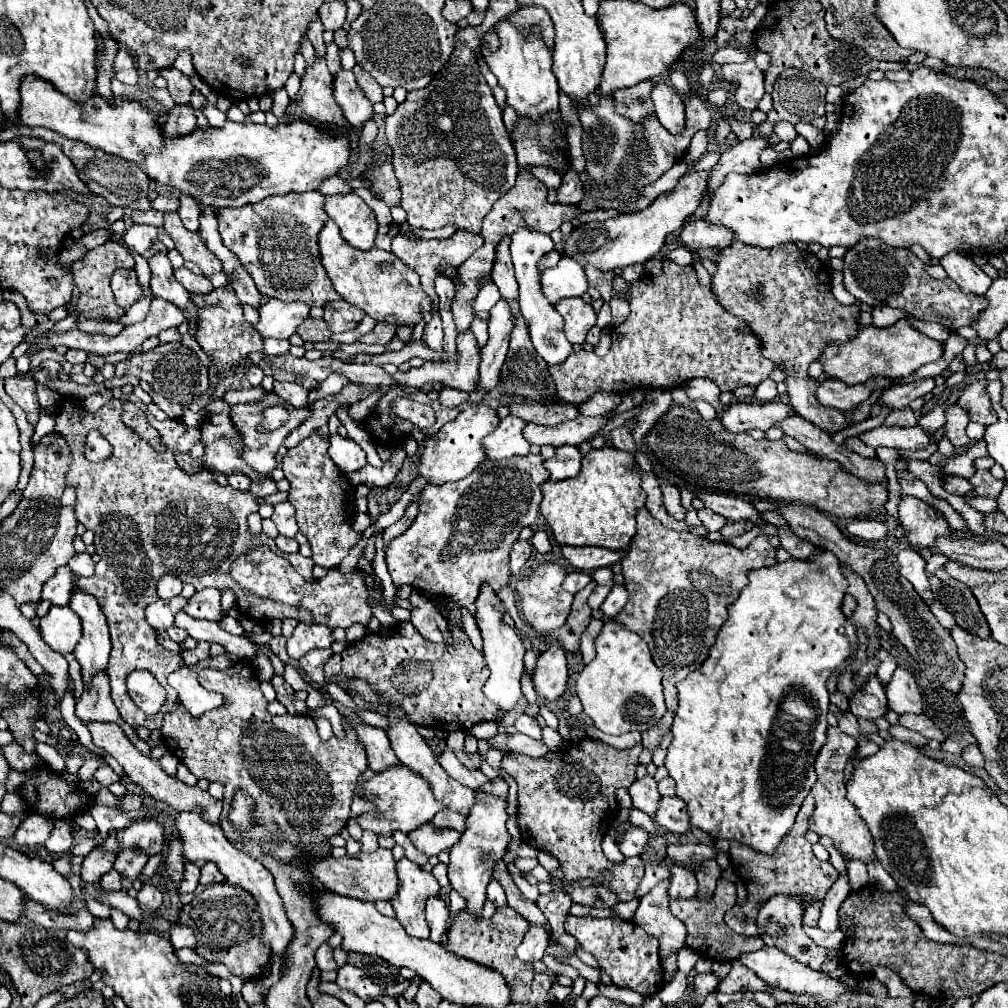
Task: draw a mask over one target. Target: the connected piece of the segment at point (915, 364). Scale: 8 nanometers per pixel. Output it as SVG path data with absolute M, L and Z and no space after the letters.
M898 321L884 329L878 329L874 325L862 327L858 335L844 345L828 343L826 349L822 351L820 363L822 363L824 373L830 379L838 379L846 385L856 385L856 383L864 383L866 379L872 379L878 375L890 377L890 379L906 377L914 373L918 367L938 361L942 353L944 353L944 343L938 343L926 337L924 333L912 329L908 321Z

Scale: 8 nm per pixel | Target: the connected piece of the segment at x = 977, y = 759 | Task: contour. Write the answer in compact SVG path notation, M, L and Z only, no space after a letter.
M970 745L970 749L964 749L964 751L962 751L962 759L964 759L970 767L982 767L982 765L984 765L982 753L980 753L978 745Z

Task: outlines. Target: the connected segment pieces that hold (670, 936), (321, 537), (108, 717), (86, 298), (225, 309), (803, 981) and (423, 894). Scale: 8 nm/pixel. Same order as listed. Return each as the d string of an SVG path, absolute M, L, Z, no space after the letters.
M668 881L658 883L648 895L644 895L634 915L634 923L660 941L662 959L680 951L686 945L688 935L682 921L674 919L674 915L670 913L670 897L666 897L666 883Z
M312 431L296 447L286 451L286 455L282 457L282 471L290 481L288 501L296 509L298 529L312 545L312 561L326 569L340 565L350 547L360 543L362 533L356 533L350 527L350 521L356 513L356 505L354 501L350 501L352 485L346 475L334 465L334 461L330 461L328 437L320 437L316 431Z
M96 671L90 679L90 685L84 687L82 697L76 703L76 715L86 721L112 721L116 723L134 743L135 747L144 755L150 757L150 747L139 740L138 736L128 723L120 717L112 697L110 697L110 683L106 671Z
M108 241L100 247L96 247L96 249L88 251L82 259L74 261L70 265L70 269L72 269L72 275L74 275L74 283L80 289L80 299L78 299L78 305L76 305L76 311L80 315L84 315L88 319L118 319L126 313L124 309L120 309L114 303L114 295L112 295L112 289L110 289L110 277L116 269L134 269L134 257L124 247L120 247L114 241Z
M230 285L224 289L214 289L212 293L206 293L206 295L192 295L192 301L198 305L198 313L200 313L200 323L198 323L200 327L198 327L196 341L202 347L202 351L216 361L218 377L234 371L238 367L238 363L248 357L248 353L262 351L262 347L264 347L262 337L244 319L240 301L234 295L234 291L230 289Z
M764 947L760 951L754 951L754 953L744 953L742 957L738 957L738 961L742 965L746 965L748 969L752 969L760 979L764 979L766 983L770 985L778 985L780 989L786 989L786 991L792 991L792 993L810 993L810 995L818 995L822 999L830 999L830 1001L836 1001L838 997L842 997L844 993L856 993L856 989L852 987L846 987L842 985L838 979L828 979L824 973L820 971L814 971L814 969L808 969L806 965L798 965L798 961L794 961L792 957L786 957L786 953L782 953L780 949L774 949L774 947Z
M406 857L398 861L398 893L390 901L396 919L402 923L408 935L412 937L428 937L428 925L424 919L424 905L426 899L438 895L440 885L432 873L422 871L416 863L408 861Z

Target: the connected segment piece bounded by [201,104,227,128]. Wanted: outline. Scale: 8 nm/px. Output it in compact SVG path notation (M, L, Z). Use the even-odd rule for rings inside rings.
M207 104L203 109L201 109L209 123L213 127L223 128L226 123L226 116L223 112L218 110L217 107Z

